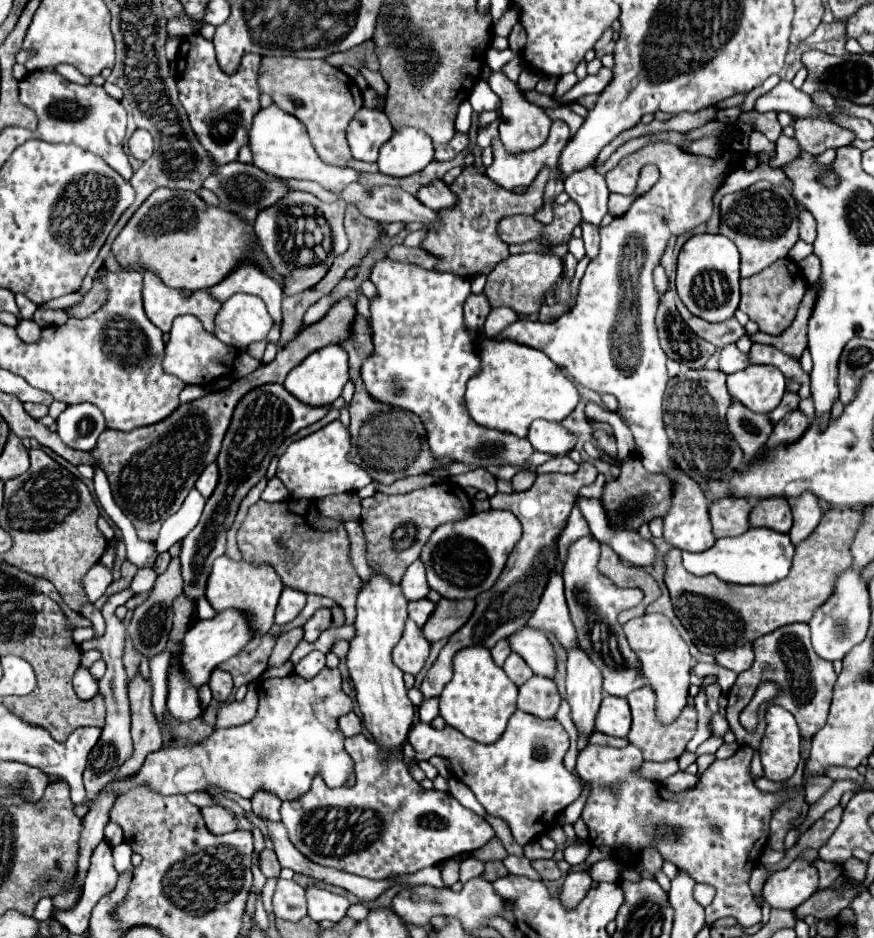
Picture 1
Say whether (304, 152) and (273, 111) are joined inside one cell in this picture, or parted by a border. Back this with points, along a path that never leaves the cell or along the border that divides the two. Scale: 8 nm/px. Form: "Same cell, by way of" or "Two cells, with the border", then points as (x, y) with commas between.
Same cell, by way of (279, 139)

